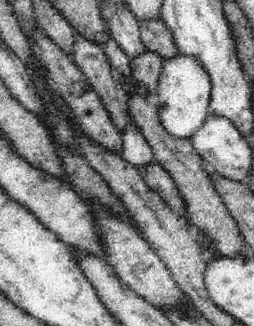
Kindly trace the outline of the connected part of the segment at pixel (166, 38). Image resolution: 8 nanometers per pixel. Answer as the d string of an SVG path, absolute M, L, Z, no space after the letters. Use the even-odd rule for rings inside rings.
M161 16L141 18L139 28L145 51L154 52L163 60L167 60L178 52L173 42L172 32L165 26Z

